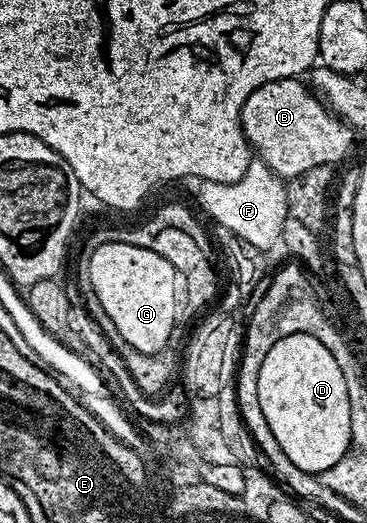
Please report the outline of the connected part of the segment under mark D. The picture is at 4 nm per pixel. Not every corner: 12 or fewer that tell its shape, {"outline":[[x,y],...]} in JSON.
{"outline":[[283,335],[257,379],[273,441],[304,475],[351,446],[340,358]]}

